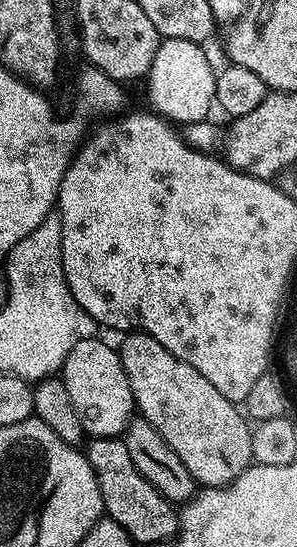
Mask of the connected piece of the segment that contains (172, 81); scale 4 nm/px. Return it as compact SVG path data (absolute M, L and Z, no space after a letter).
M183 38L163 39L147 76L150 110L164 120L182 125L206 120L215 105L217 73L200 44Z

